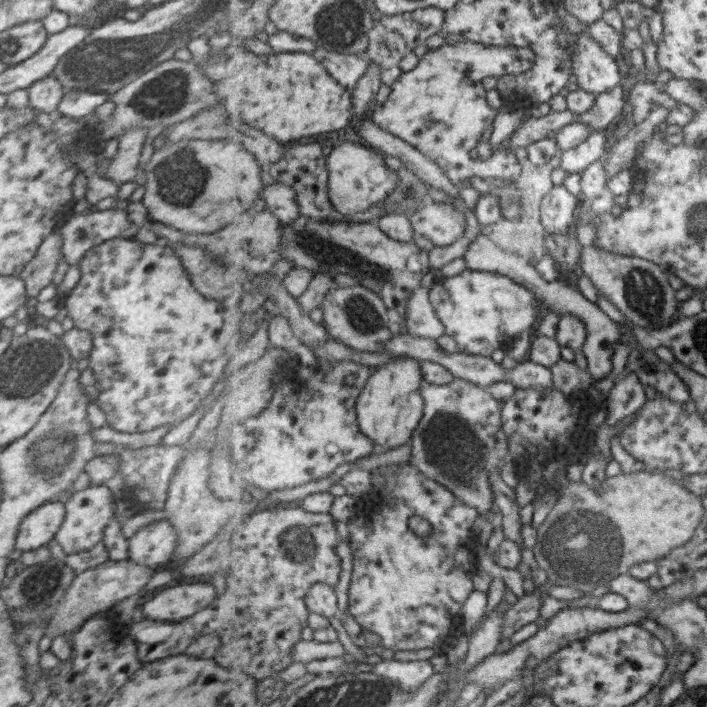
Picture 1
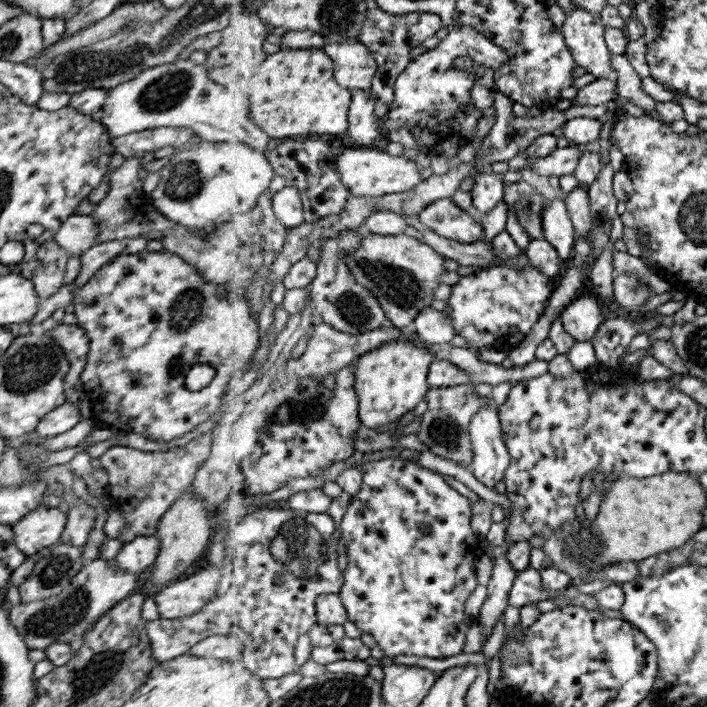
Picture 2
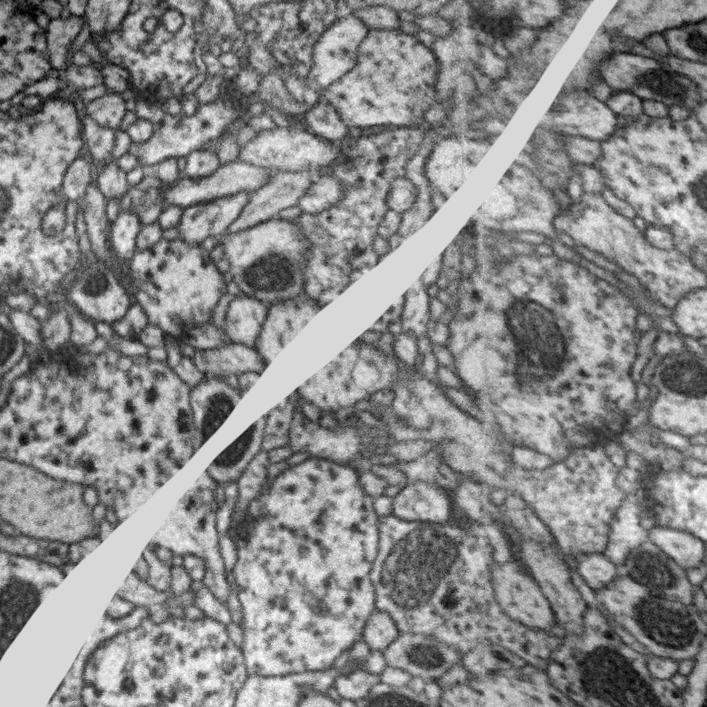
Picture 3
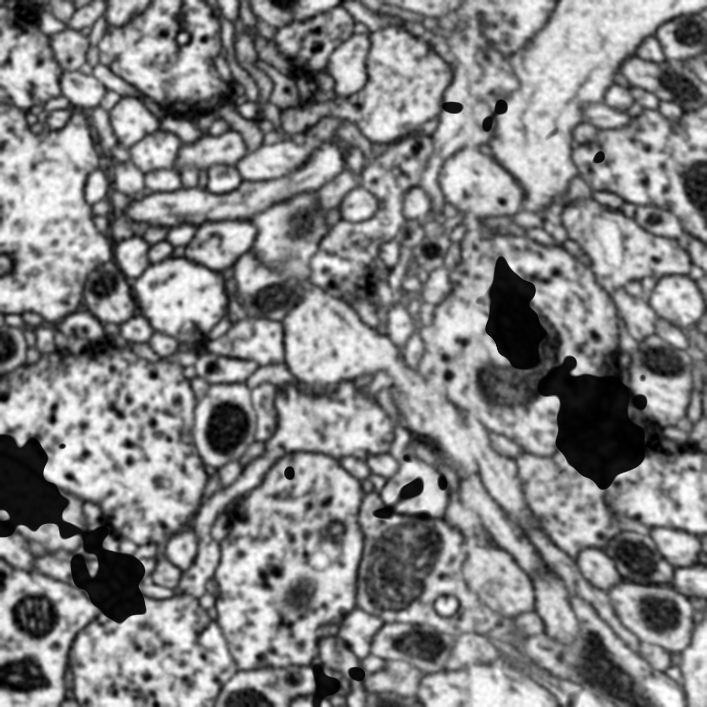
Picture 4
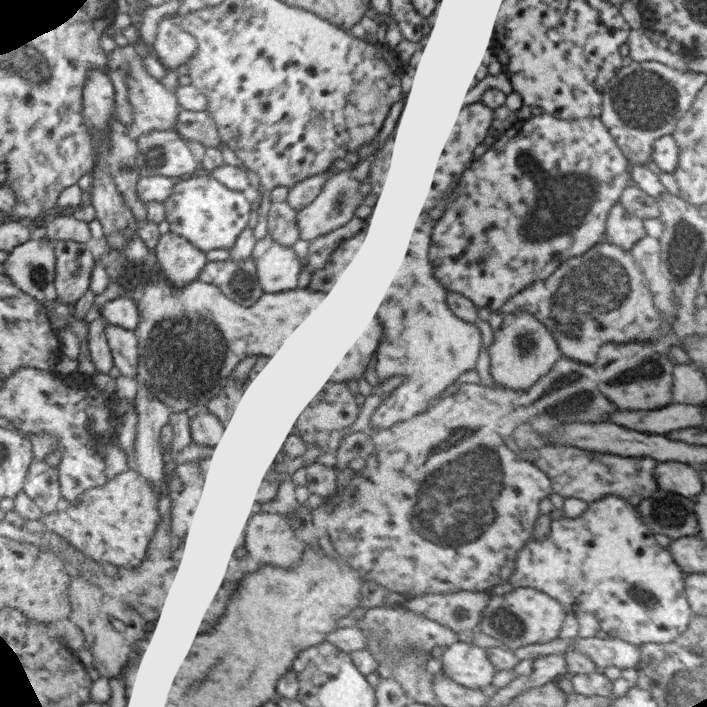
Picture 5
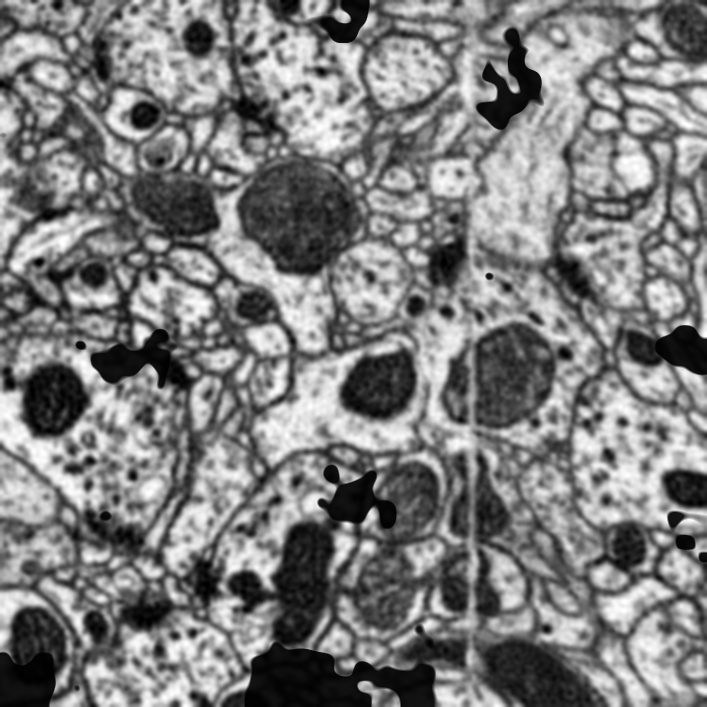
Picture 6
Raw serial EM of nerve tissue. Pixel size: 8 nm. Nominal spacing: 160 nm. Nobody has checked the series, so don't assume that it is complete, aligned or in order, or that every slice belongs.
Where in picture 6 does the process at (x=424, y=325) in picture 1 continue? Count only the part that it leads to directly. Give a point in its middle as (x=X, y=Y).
(x=271, y=340)

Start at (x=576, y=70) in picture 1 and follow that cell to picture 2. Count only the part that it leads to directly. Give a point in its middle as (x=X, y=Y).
(x=584, y=32)

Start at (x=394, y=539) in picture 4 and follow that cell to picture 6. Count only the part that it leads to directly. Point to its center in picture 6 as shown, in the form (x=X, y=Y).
(x=383, y=591)

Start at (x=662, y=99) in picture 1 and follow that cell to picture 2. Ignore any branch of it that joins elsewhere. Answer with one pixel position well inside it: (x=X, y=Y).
(x=629, y=85)

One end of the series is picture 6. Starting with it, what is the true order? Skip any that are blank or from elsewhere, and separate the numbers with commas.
6, 5, 4, 3, 2, 1

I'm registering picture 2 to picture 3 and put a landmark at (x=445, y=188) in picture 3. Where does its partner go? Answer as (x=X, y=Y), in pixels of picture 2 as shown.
(x=251, y=197)

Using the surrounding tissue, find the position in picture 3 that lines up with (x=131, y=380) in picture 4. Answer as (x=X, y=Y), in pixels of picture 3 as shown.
(x=124, y=374)

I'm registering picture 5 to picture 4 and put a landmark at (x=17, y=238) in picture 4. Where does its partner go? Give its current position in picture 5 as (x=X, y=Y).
(x=80, y=103)

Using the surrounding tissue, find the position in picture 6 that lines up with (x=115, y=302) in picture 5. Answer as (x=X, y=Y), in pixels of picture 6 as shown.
(x=210, y=177)

